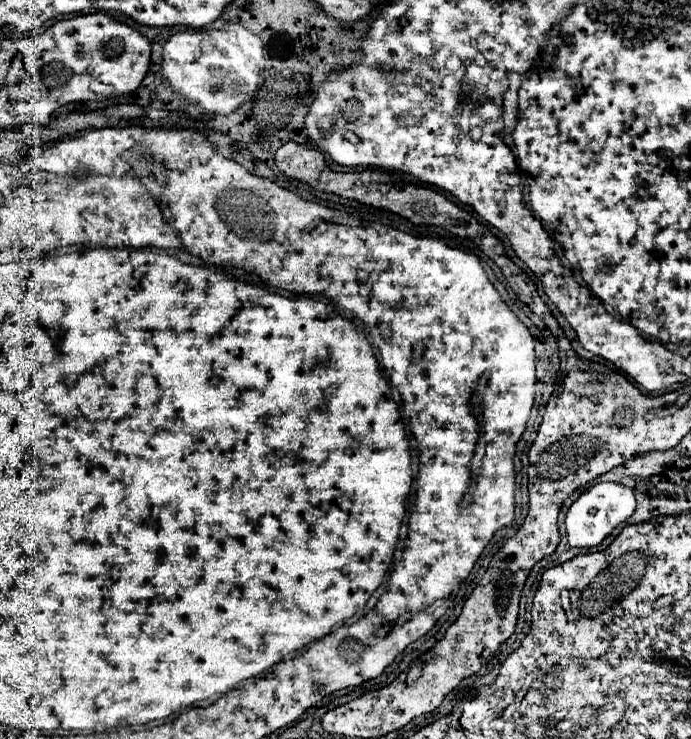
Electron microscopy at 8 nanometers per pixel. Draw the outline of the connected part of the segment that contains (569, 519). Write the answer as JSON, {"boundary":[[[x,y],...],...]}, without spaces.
{"boundary":[[[600,482],[590,486],[580,498],[570,506],[566,514],[566,536],[570,548],[592,548],[598,546],[618,524],[626,522],[636,510],[634,492],[616,482]]]}

